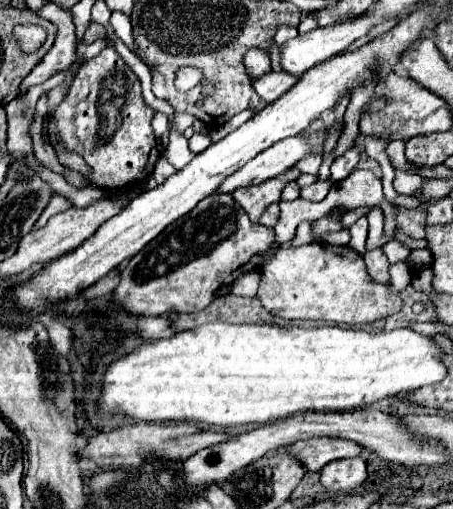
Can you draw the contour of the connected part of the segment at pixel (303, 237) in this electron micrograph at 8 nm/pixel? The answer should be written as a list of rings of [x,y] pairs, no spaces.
[[[303,221],[297,227],[297,235],[293,239],[293,245],[305,245],[309,241],[315,241],[315,233],[313,233],[313,221]]]

